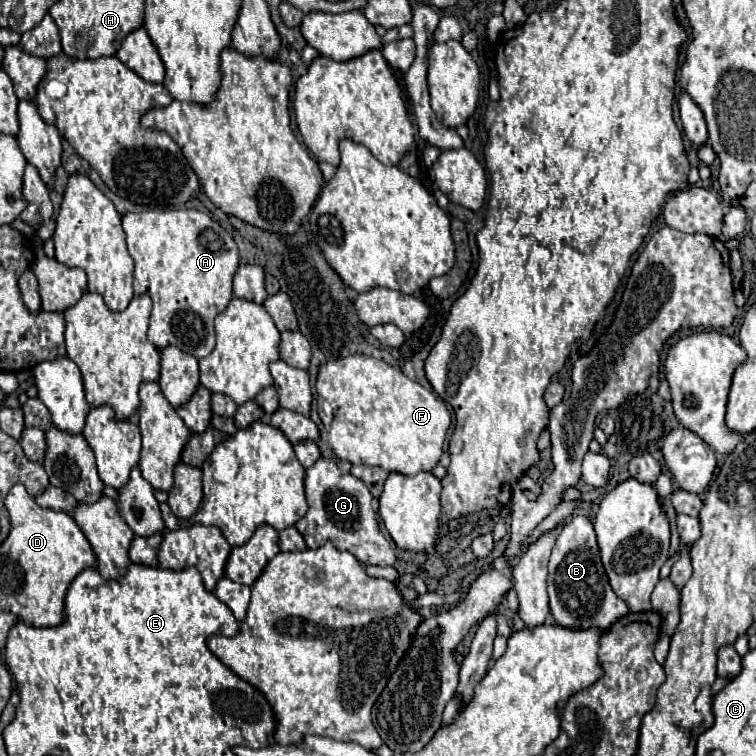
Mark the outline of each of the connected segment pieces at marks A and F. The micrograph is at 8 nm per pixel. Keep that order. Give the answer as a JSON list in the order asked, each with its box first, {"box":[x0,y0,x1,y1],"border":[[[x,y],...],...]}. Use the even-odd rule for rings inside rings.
[{"box":[122,209,238,359],"border":[[[150,209],[122,217],[128,253],[134,259],[134,293],[148,293],[152,299],[148,339],[158,347],[176,345],[198,359],[214,349],[214,319],[232,299],[232,277],[238,269],[238,247],[232,235],[196,209]]]},{"box":[316,355,450,475],"border":[[[368,355],[328,361],[320,365],[316,391],[318,415],[338,459],[346,459],[352,465],[376,465],[404,475],[432,471],[438,463],[450,427],[444,399],[408,379],[386,361]]]}]

